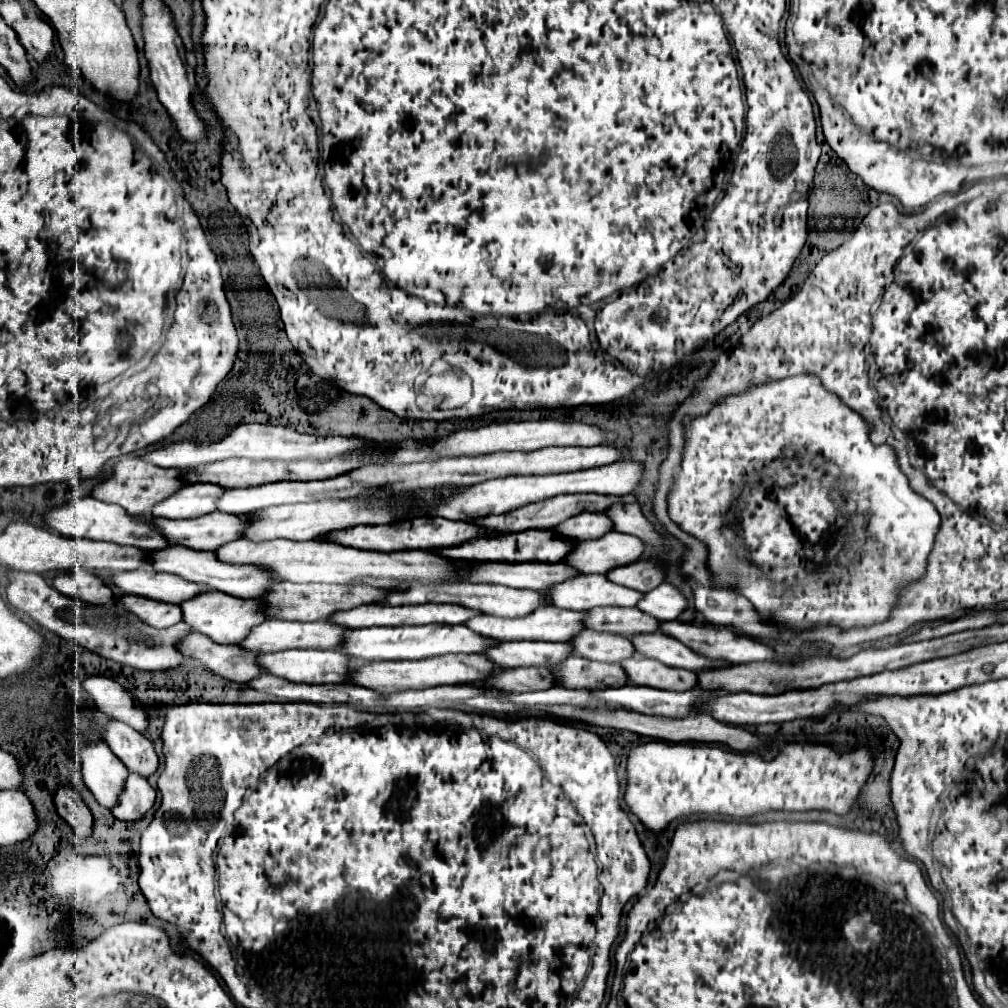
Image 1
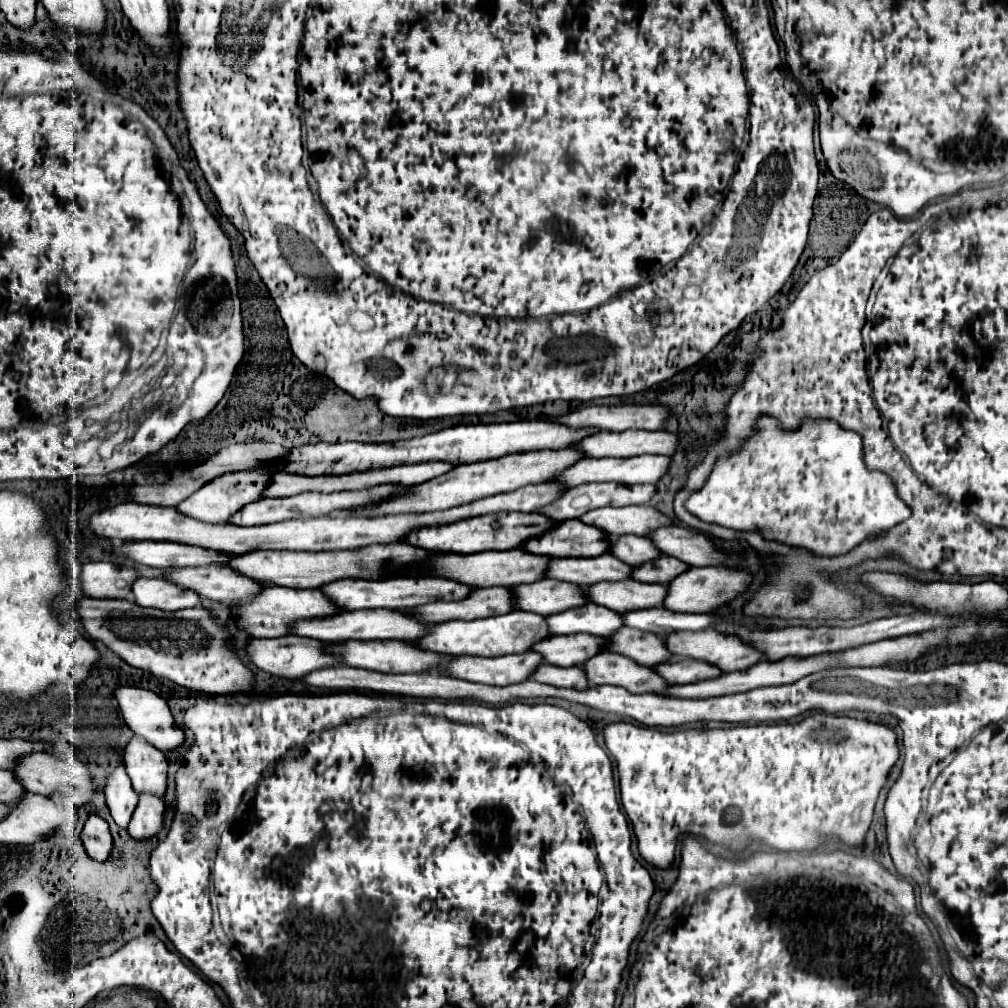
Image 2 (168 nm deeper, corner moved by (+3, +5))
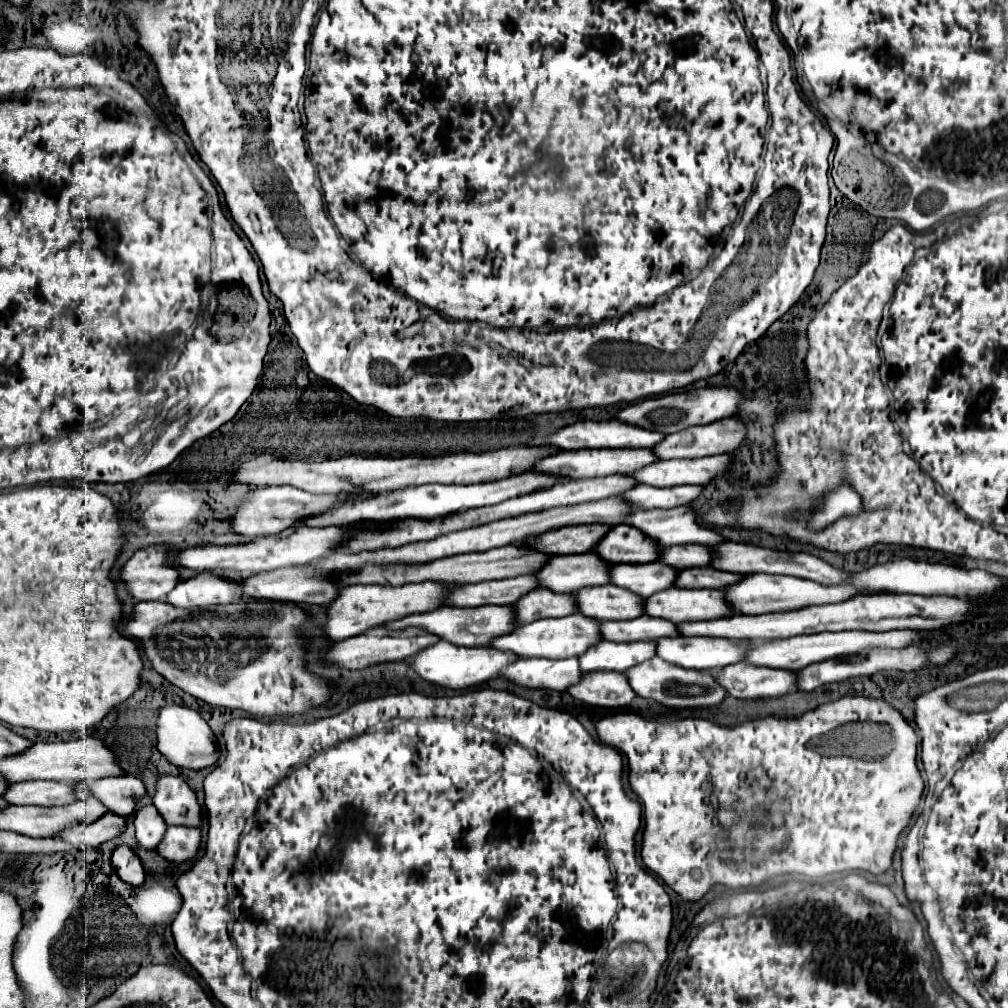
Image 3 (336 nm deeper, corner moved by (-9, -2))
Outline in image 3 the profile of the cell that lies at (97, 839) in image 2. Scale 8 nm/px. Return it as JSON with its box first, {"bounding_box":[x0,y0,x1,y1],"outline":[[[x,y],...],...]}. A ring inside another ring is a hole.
{"bounding_box":[112,847,146,887],"outline":[[[116,847],[112,853],[112,865],[122,881],[126,881],[132,887],[142,887],[146,881],[146,871],[142,867],[140,857],[130,847]]]}

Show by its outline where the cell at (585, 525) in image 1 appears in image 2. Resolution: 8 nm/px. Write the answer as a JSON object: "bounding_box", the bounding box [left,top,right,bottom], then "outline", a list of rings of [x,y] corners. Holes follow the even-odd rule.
{"bounding_box":[580,506,672,538],"outline":[[[650,506],[596,508],[596,510],[580,516],[580,522],[594,526],[594,528],[598,528],[614,538],[620,534],[646,536],[648,528],[658,528],[660,524],[672,524],[670,518],[666,518],[662,512],[658,512]]]}

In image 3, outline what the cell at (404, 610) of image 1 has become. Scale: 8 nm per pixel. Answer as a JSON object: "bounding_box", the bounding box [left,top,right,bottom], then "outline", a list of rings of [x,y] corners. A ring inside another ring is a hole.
{"bounding_box":[514,589,578,623],"outline":[[[536,589],[514,603],[518,623],[532,623],[546,617],[566,617],[578,611],[578,603],[572,593],[554,593],[548,589]]]}

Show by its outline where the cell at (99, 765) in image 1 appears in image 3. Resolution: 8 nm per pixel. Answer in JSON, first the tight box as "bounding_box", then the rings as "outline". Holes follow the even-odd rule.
{"bounding_box":[134,805,166,851],"outline":[[[146,805],[146,807],[138,809],[138,813],[134,815],[134,825],[136,825],[138,843],[152,851],[158,849],[158,845],[166,833],[166,823],[160,817],[160,813],[156,811],[156,807]]]}

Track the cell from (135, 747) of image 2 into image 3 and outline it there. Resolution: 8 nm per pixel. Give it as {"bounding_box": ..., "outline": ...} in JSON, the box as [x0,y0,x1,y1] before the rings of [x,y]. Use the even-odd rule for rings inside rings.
{"bounding_box":[154,775,202,827],"outline":[[[162,775],[154,795],[154,807],[160,811],[168,825],[200,827],[202,811],[194,791],[174,775]]]}

